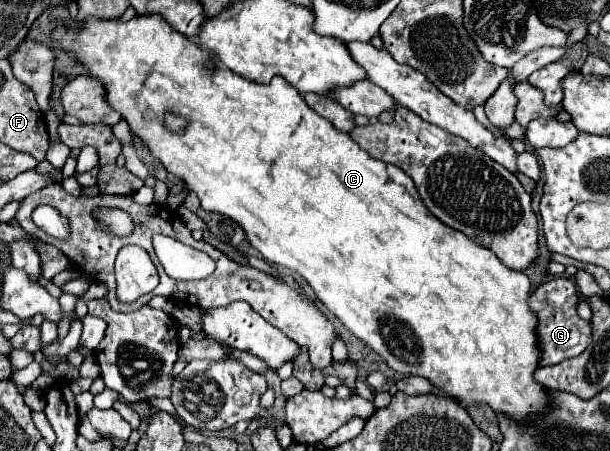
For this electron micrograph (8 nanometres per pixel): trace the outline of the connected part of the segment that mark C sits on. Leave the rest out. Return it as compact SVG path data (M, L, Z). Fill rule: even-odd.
M134 16L128 22L120 20L98 20L98 18L88 18L88 22L82 24L80 30L74 30L72 26L58 26L52 32L52 38L62 44L68 52L76 56L76 60L92 74L98 78L104 88L106 88L106 98L112 108L116 108L122 118L128 122L130 130L142 138L152 156L160 160L166 168L166 172L174 174L178 180L182 180L192 192L198 194L200 206L210 212L220 212L234 222L238 222L250 244L268 260L270 264L278 264L282 268L288 268L290 272L304 278L316 292L318 300L360 340L366 340L364 344L370 346L376 354L380 354L390 368L404 376L422 376L430 380L430 384L438 390L442 390L446 396L458 400L468 406L480 406L488 404L494 412L504 414L506 418L514 420L516 424L524 424L548 410L548 390L534 380L534 372L540 366L542 352L538 346L538 334L536 334L536 314L528 306L530 298L530 280L524 272L510 270L504 266L488 248L482 248L468 236L460 234L458 230L452 230L450 226L444 226L430 210L424 206L412 178L400 170L394 164L384 164L380 160L374 160L368 156L366 150L362 150L348 134L340 134L326 118L320 118L314 110L308 110L308 104L300 98L298 90L288 86L284 78L276 76L272 78L270 84L252 84L246 78L240 78L238 74L232 74L230 70L220 70L218 66L212 66L212 58L208 52L200 50L190 38L182 36L180 32L172 30L168 22L160 16ZM166 112L174 112L182 118L186 118L190 124L184 132L180 134L170 134L162 126L162 118Z

